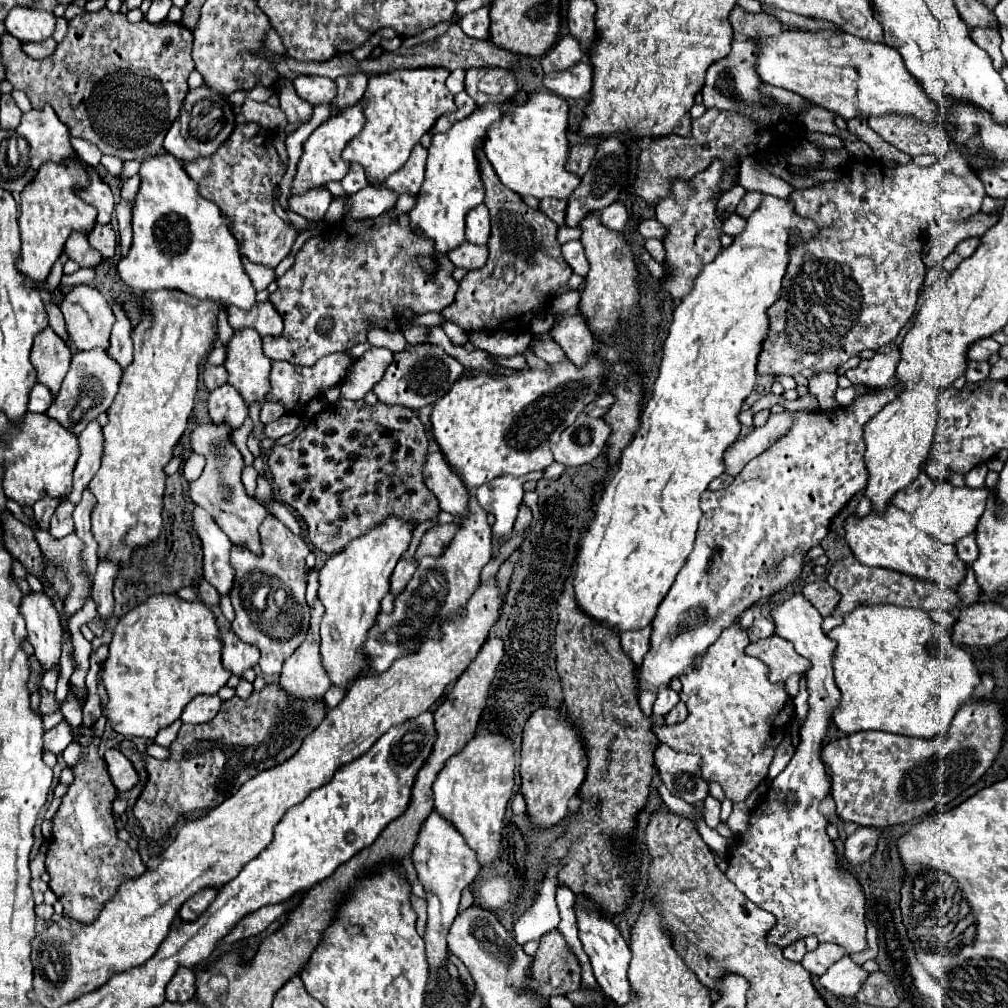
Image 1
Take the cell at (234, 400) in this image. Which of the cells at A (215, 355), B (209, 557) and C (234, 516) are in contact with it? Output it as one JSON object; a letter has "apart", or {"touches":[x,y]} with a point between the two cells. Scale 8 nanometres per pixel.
{"A":"apart","B":"apart","C":{"touches":[221,424]}}

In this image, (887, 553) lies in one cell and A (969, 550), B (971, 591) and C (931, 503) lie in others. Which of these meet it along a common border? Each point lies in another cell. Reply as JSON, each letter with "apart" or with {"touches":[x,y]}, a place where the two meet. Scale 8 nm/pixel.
{"A":{"touches":[958,556]},"B":{"touches":[964,576]},"C":{"touches":[928,534]}}

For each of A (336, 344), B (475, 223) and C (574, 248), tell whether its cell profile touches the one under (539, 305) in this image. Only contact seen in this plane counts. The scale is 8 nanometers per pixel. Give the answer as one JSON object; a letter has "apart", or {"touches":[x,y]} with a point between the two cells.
{"A":{"touches":[453,300]},"B":{"touches":[489,220]},"C":{"touches":[565,260]}}

